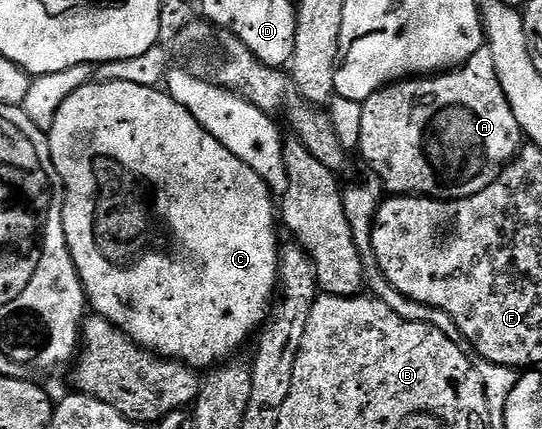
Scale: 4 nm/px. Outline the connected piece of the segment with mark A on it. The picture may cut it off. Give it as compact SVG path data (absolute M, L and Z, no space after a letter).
M485 45L478 53L474 53L474 57L467 59L463 67L455 68L447 73L437 74L435 77L412 77L407 81L393 83L389 86L383 87L380 91L375 91L373 95L362 105L362 133L360 134L360 146L358 151L359 154L364 154L365 161L368 162L374 170L376 170L373 171L375 178L380 180L385 192L391 193L392 195L427 195L429 199L469 199L470 197L474 197L478 193L482 193L486 190L487 187L489 187L489 185L491 185L492 182L494 182L494 180L496 180L496 178L500 175L500 172L503 171L504 168L507 167L508 164L520 154L522 150L522 142L520 143L520 139L522 141L522 132L520 126L518 125L518 121L514 117L514 109L510 109L510 101L506 99L506 93L502 91L502 85L498 79L498 73L496 72L494 65L494 57L490 53L490 49Z

